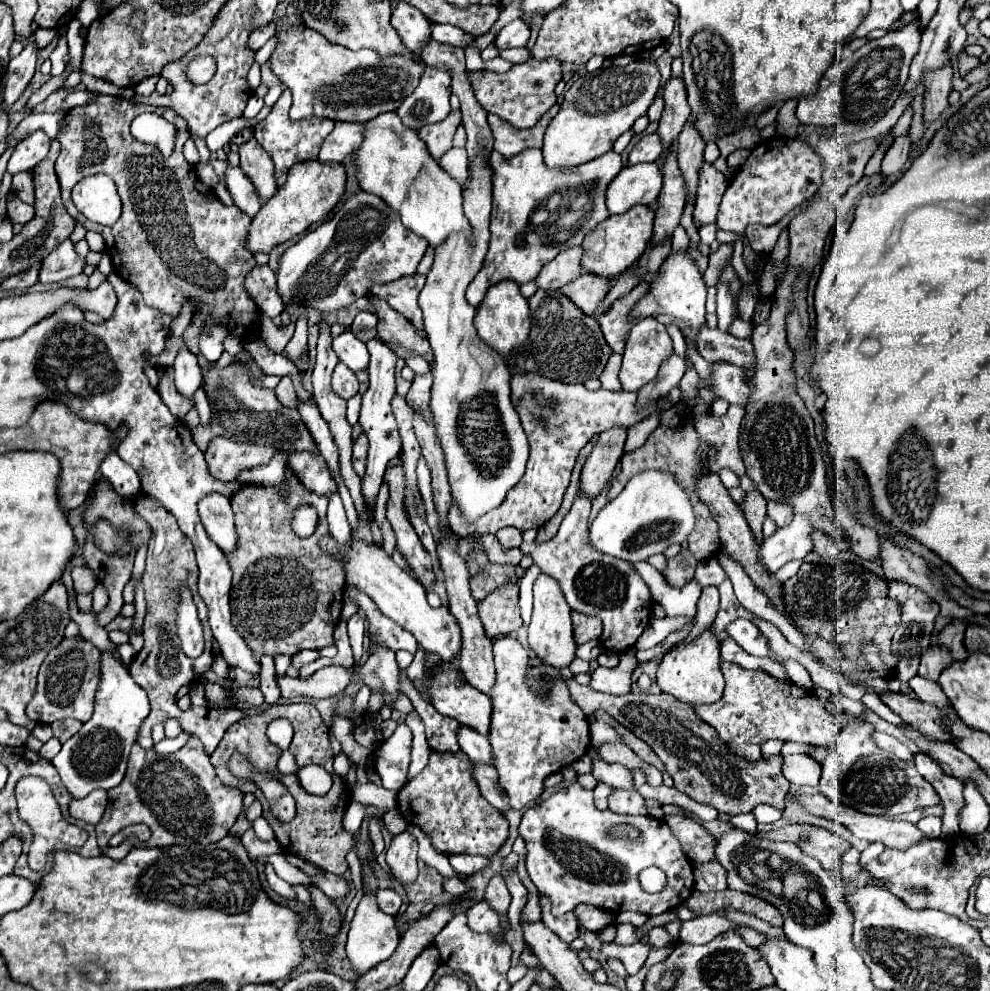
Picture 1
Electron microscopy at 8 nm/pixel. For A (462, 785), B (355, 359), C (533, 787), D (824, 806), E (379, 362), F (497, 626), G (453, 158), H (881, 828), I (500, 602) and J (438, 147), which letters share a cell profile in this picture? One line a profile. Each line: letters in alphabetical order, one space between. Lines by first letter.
A
B
C
D H
E
F I
G
J

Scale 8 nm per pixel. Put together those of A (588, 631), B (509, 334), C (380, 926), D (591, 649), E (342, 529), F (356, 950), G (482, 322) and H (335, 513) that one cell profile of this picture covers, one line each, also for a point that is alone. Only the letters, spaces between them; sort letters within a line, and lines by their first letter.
A
B G
C F
D
E H

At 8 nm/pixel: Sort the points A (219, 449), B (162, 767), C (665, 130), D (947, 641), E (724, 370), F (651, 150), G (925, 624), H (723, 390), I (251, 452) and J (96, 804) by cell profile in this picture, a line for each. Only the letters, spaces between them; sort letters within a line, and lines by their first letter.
A I
B
C
D
E H
F
G
J

